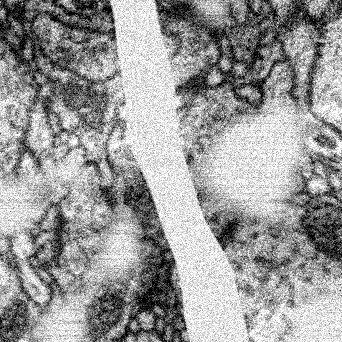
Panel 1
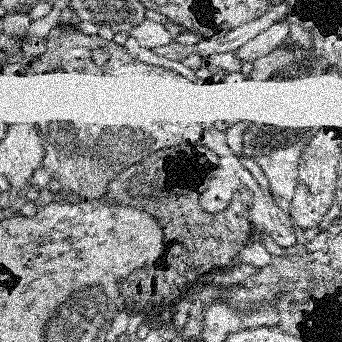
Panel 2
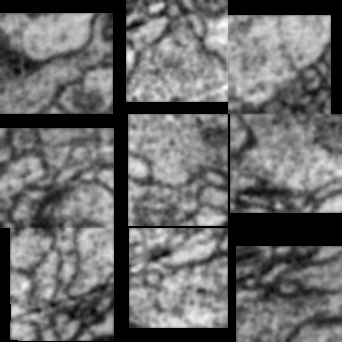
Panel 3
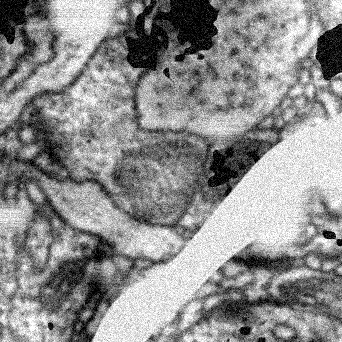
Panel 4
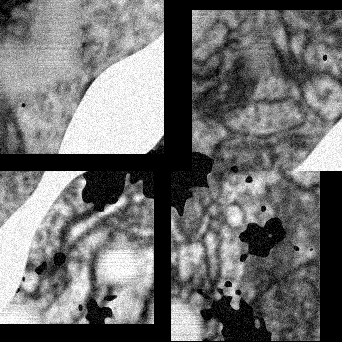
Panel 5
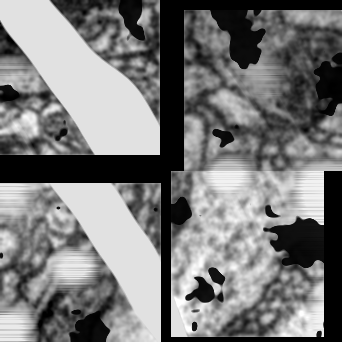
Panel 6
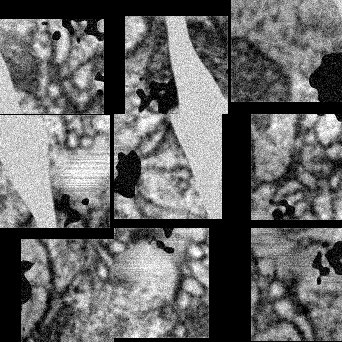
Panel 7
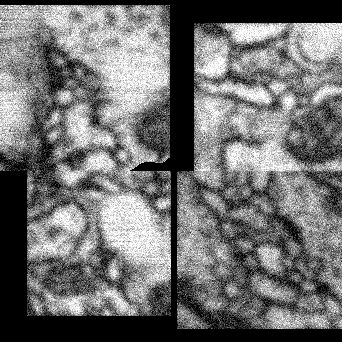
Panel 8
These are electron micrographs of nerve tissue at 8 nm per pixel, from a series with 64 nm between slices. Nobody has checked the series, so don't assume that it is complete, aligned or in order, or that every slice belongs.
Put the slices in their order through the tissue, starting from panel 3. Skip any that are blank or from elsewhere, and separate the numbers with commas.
3, 1, 8, 7, 2, 5, 6, 4

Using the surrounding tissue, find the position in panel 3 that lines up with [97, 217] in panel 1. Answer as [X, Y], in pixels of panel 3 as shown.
[238, 165]

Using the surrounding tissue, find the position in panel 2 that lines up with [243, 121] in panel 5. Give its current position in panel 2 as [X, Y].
[329, 153]

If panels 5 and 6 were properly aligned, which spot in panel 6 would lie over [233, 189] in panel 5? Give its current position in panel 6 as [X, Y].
[130, 43]

